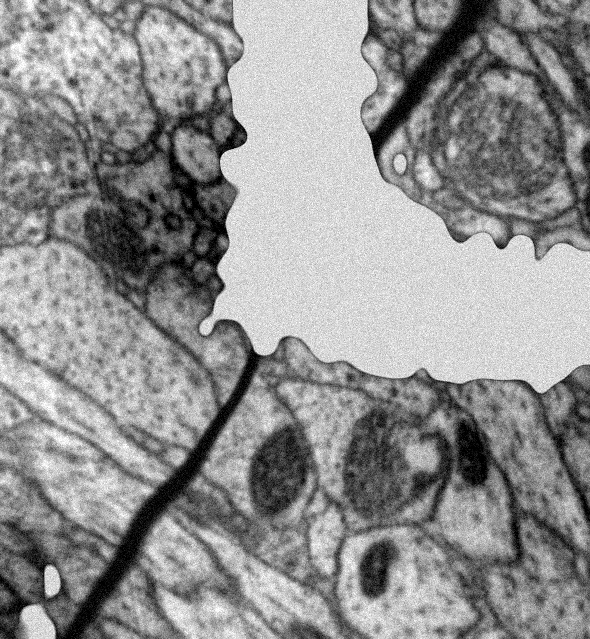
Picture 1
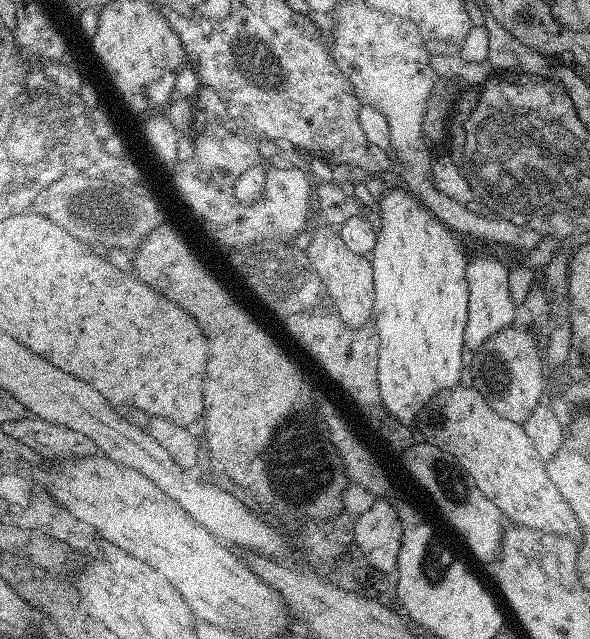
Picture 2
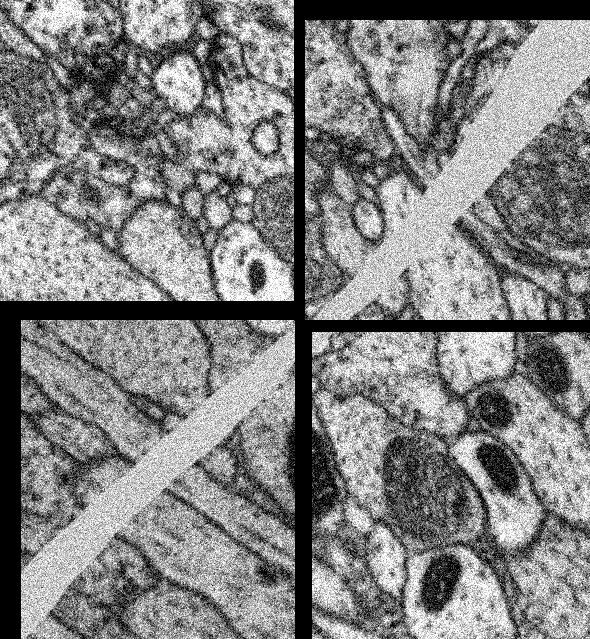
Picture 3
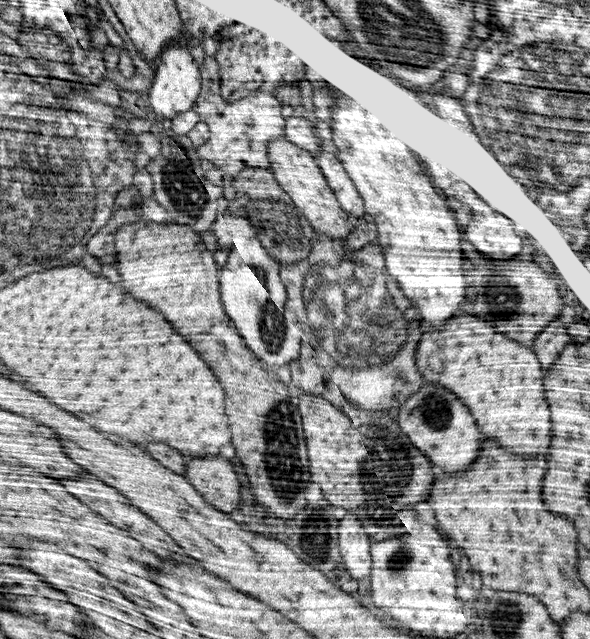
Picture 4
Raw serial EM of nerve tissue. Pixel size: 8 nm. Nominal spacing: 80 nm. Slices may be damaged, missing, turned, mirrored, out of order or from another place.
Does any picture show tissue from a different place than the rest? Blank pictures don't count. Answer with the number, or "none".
none

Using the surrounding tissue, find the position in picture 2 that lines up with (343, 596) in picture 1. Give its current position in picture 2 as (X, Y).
(401, 600)

